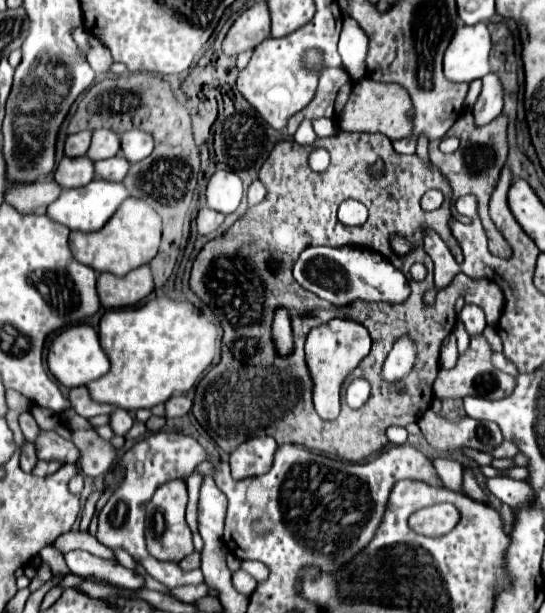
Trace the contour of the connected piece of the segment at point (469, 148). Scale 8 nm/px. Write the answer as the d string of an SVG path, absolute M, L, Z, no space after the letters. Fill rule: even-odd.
M465 112L465 114L461 114L459 122L453 124L453 128L447 134L447 136L461 138L461 150L457 150L455 154L443 154L439 150L439 140L429 142L429 160L447 176L447 180L453 188L453 200L457 200L459 196L465 196L465 194L475 194L479 198L479 218L483 222L483 230L485 230L487 238L489 238L489 252L499 258L511 258L511 246L507 244L503 234L499 234L499 230L495 230L495 224L489 218L487 204L489 204L489 196L497 184L497 178L501 174L501 168L507 160L507 150L509 150L507 126L509 126L509 118L505 114L501 114L487 126L475 126L473 114Z

